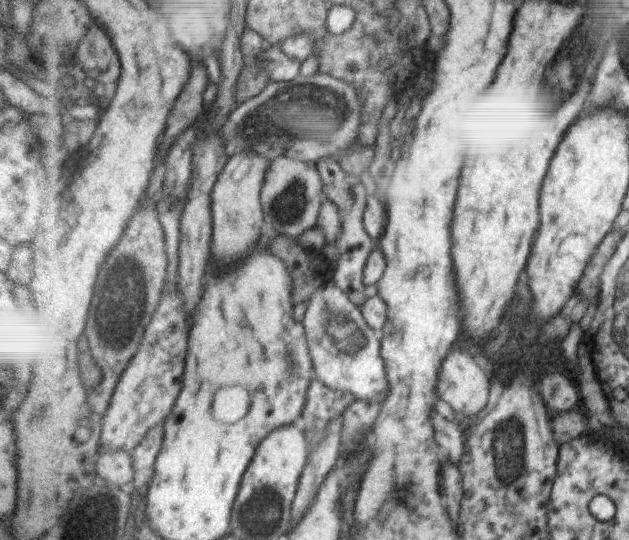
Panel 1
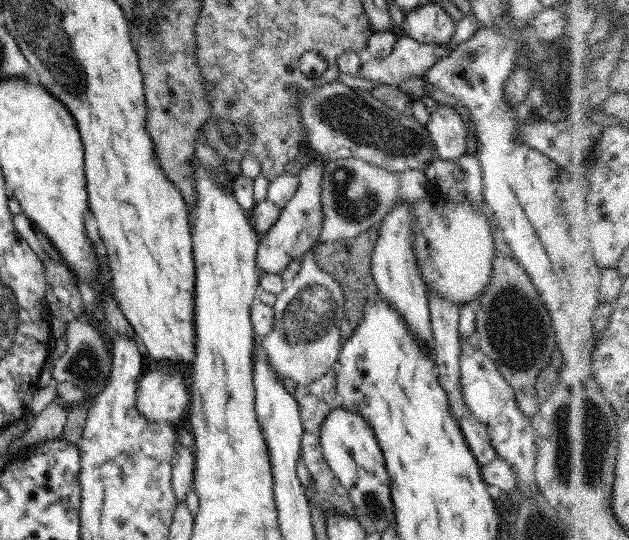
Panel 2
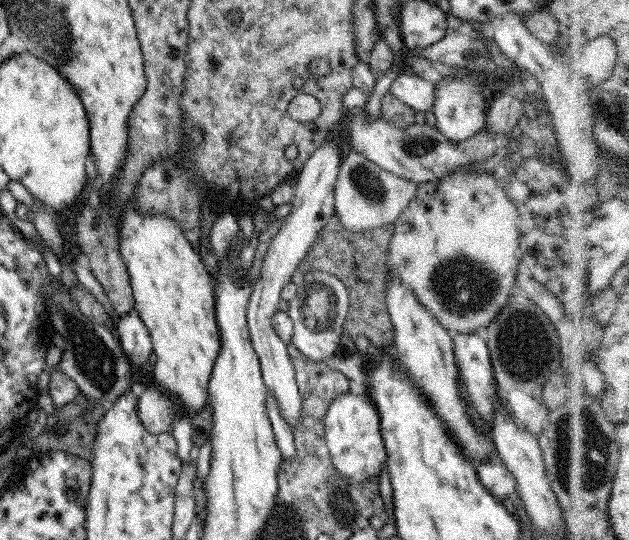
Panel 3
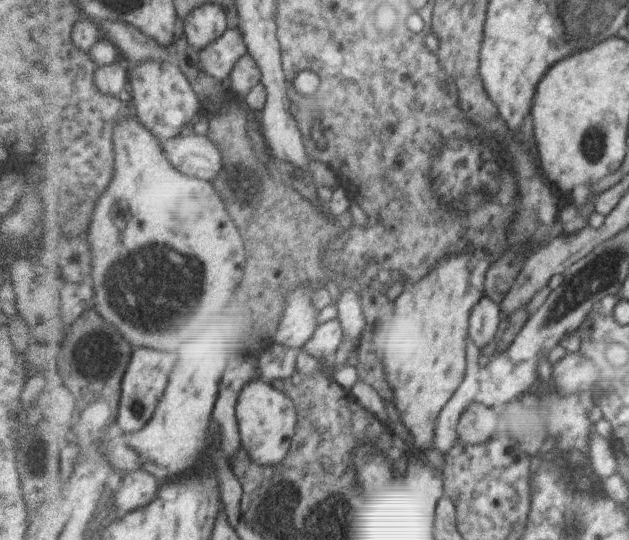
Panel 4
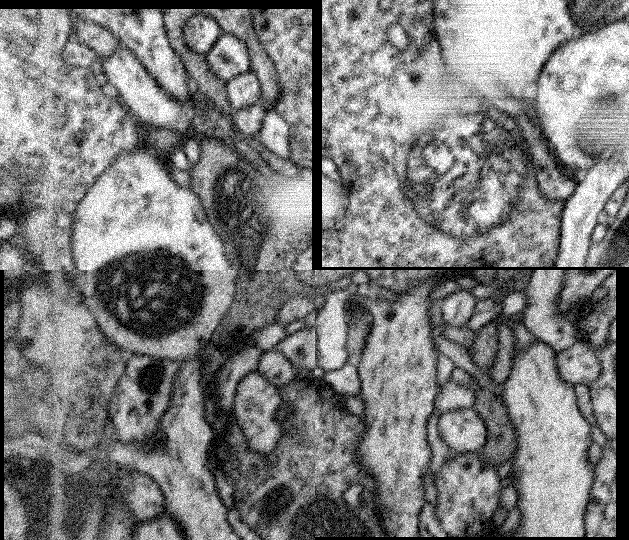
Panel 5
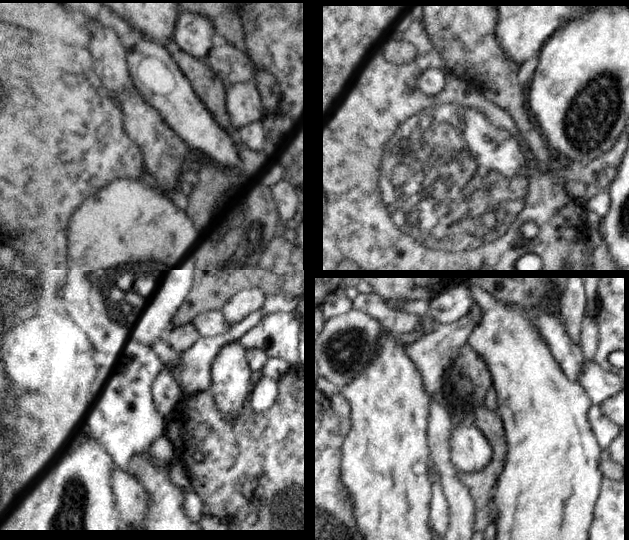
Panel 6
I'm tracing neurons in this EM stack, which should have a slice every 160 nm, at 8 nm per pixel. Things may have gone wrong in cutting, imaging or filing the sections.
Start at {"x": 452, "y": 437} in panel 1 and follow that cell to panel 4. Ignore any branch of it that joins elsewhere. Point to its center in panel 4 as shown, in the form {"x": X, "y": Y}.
{"x": 445, "y": 536}

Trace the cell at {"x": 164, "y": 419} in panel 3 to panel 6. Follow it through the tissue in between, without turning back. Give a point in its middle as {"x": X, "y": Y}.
{"x": 468, "y": 448}

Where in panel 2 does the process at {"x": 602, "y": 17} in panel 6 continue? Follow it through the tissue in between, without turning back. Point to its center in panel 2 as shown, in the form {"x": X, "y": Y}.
{"x": 36, "y": 143}

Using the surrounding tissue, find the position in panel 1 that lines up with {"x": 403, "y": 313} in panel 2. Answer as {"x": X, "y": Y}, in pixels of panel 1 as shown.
{"x": 225, "y": 313}

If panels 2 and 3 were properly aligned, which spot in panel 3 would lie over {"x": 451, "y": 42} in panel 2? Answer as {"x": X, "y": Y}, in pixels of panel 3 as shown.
{"x": 451, "y": 42}

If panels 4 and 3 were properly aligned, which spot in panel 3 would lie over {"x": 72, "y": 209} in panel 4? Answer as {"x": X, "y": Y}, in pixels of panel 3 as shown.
{"x": 556, "y": 209}

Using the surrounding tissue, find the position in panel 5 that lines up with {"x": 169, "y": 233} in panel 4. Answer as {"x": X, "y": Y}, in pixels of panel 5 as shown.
{"x": 166, "y": 242}

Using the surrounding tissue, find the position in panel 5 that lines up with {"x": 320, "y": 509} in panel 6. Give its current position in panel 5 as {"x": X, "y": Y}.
{"x": 317, "y": 502}

